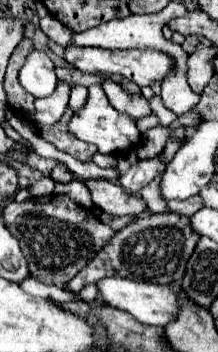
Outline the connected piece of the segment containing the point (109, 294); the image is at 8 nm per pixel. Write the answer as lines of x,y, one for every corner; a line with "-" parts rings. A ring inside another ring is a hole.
118,276
102,278
96,282
96,286
98,286
98,294
102,296
102,300
108,306
114,306
118,310
132,314
142,324
164,326
174,318
174,314
178,310
178,296
168,286
158,286
158,284
150,284
150,282
142,284
142,282
134,282
134,280
126,280
126,278
118,278

